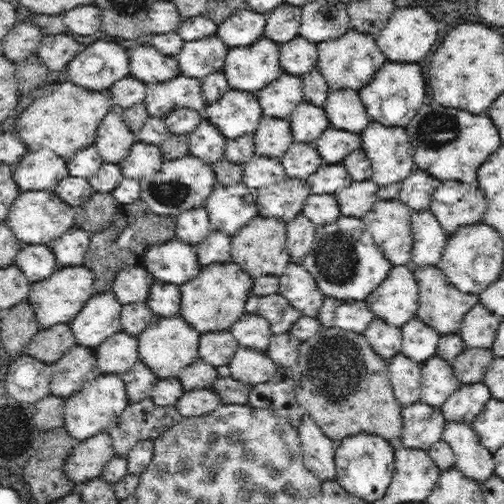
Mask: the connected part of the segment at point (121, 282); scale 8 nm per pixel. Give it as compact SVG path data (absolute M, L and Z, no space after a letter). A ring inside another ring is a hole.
M127 265L117 272L111 289L123 305L142 302L147 300L154 280L144 265Z

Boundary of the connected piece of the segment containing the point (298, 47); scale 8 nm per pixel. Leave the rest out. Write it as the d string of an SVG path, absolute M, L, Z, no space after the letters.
M302 36L280 44L279 65L283 71L294 76L302 76L317 68L317 43L310 42Z

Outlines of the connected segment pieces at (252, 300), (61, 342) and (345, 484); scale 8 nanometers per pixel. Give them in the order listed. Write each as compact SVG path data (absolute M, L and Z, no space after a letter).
M251 291L244 310L246 313L258 314L266 318L272 334L289 332L292 325L302 316L302 312L294 308L279 292L258 296Z
M58 323L50 328L40 328L32 336L32 340L26 345L22 355L32 356L32 358L52 364L60 360L76 344L69 323Z
M360 432L346 436L335 448L336 481L351 495L368 503L381 499L391 483L395 469L395 448L381 436Z

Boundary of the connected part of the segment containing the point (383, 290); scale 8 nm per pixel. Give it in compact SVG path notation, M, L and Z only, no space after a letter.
M411 265L393 266L389 275L365 298L365 303L375 317L386 324L400 327L417 316L419 307L419 288Z

